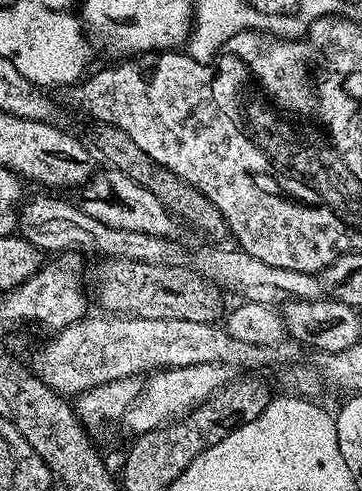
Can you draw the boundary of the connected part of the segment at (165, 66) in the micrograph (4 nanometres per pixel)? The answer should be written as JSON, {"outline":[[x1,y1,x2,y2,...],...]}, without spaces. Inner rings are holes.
{"outline":[[160,52,155,55,156,63,152,66,152,71,149,74,143,74,138,67,135,66,135,61,124,60,121,66,108,66,105,70,96,70,92,75,89,73,87,76,81,77,79,80,65,85,64,89,64,102,65,107,73,106,76,110,81,110,84,114,89,114,93,118,96,124,103,124,105,126,116,126,119,129,122,129,126,132,127,136,130,136,134,143,138,144,139,148,142,148,142,151,146,152,146,155,150,156,151,159,156,160,158,164,162,164,164,168,168,168,170,171,174,172,175,176,181,177,182,180,190,183,198,190,202,192,203,196,209,198,210,203,214,204,214,207,218,208,218,212,221,213,221,216,224,218,224,225,226,227,227,233,232,233,236,237,235,245,239,249,244,250,246,253,249,253,250,256,256,257,258,260,264,261,268,265,273,265,274,268,284,268,284,269,296,269,298,272,316,274,317,272,324,272,328,269,333,261,336,258,340,258,344,253,340,250,340,242,330,242,330,240,322,240,322,242,316,242,316,240,300,240,296,244,264,244,264,234,258,234,260,230,260,222,256,222,254,214,250,216,250,204,248,202,238,202,238,190,240,188,248,188,250,184,250,168,254,166,254,158,256,158,256,144,248,137,247,134,241,130,238,124,234,124,234,120,230,120,230,116,226,116,225,110,221,107,219,100,214,98,214,88,212,87,212,78,214,75,214,70,211,65,207,62,199,62,191,58,186,52],[226,164,232,164,232,166,240,166,240,170,232,170,230,174,226,174]]}

